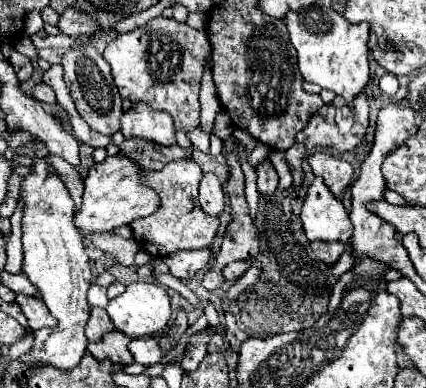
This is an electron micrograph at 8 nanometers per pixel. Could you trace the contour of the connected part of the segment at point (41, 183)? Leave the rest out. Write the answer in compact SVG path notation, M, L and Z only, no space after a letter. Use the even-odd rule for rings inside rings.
M31 138L33 148L33 166L23 176L19 200L23 202L23 272L39 288L41 298L49 312L59 320L55 328L43 328L33 332L33 346L19 362L27 368L31 366L53 366L59 370L71 370L79 364L85 354L87 338L85 324L89 320L87 290L91 286L91 268L89 258L83 246L83 238L75 232L71 224L71 212L75 204L59 176L59 172L49 164L49 150L41 138Z

